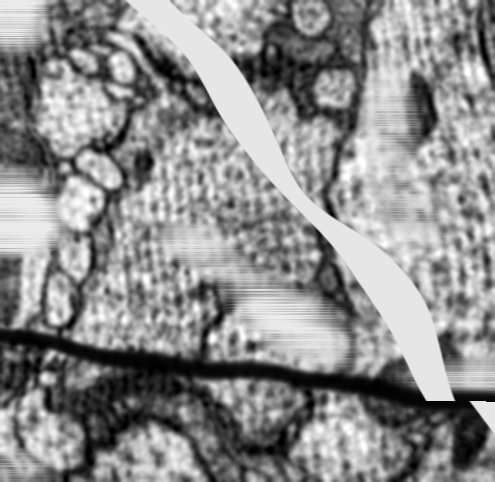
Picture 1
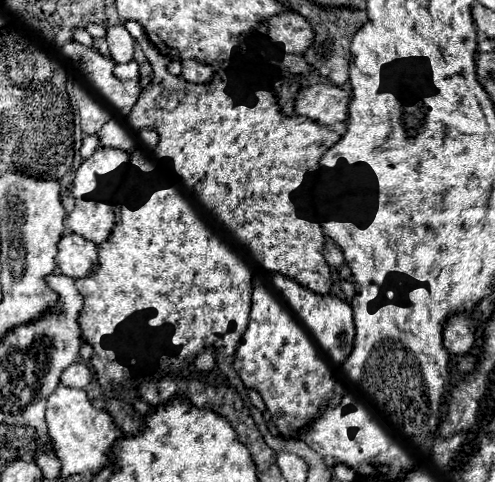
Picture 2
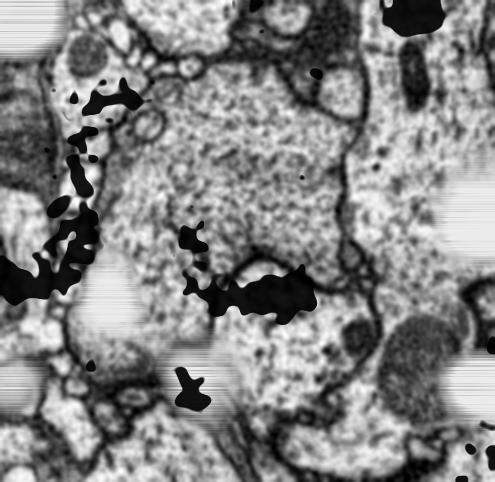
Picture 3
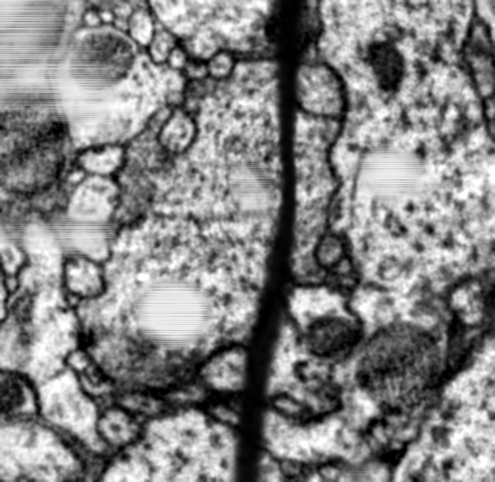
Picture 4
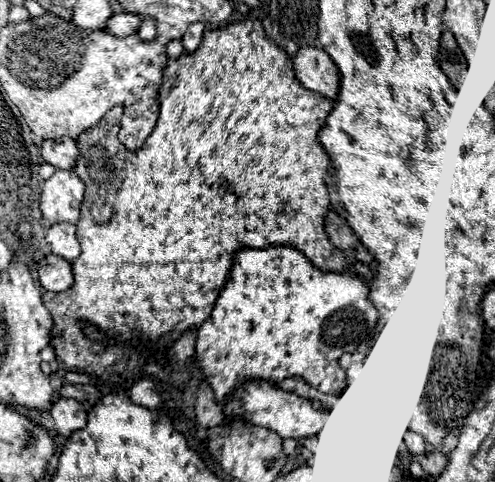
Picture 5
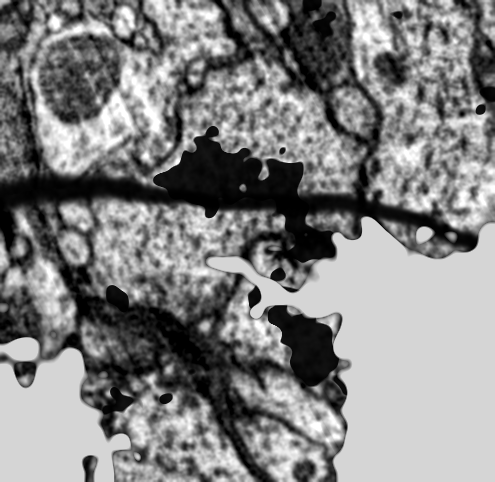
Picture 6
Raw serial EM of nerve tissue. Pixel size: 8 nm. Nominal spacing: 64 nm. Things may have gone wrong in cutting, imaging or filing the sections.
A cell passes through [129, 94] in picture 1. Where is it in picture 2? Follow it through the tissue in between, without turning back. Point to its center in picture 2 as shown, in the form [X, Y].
[127, 71]

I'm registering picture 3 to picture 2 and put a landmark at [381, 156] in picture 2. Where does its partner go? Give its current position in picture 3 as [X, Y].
[386, 155]

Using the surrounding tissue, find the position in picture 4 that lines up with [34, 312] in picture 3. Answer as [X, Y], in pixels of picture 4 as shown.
[43, 300]

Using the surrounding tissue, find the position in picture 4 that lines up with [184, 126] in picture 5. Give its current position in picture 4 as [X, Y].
[226, 133]

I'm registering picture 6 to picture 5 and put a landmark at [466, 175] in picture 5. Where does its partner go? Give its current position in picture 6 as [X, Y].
[461, 181]

